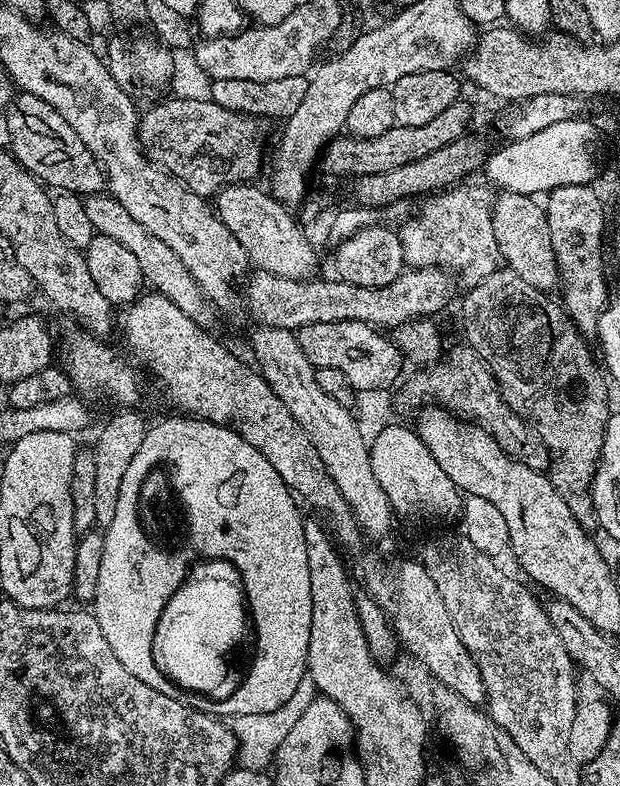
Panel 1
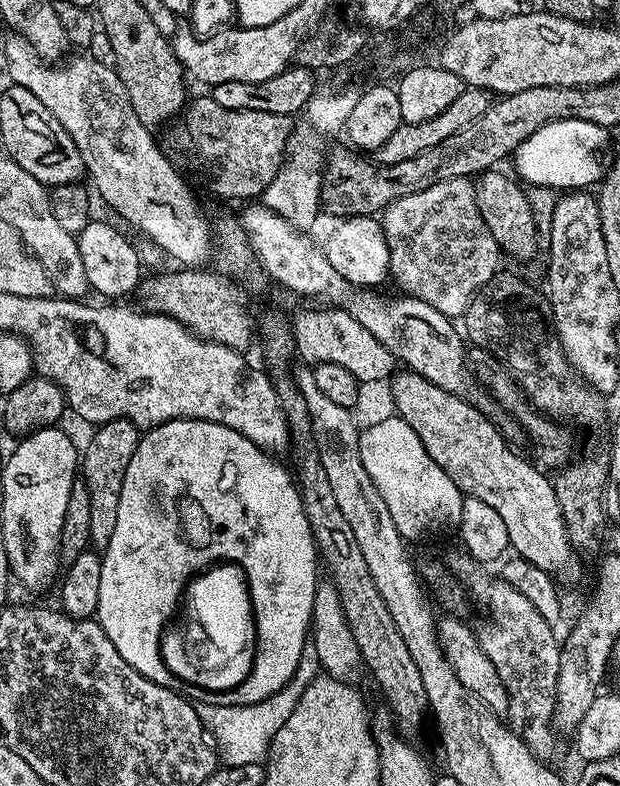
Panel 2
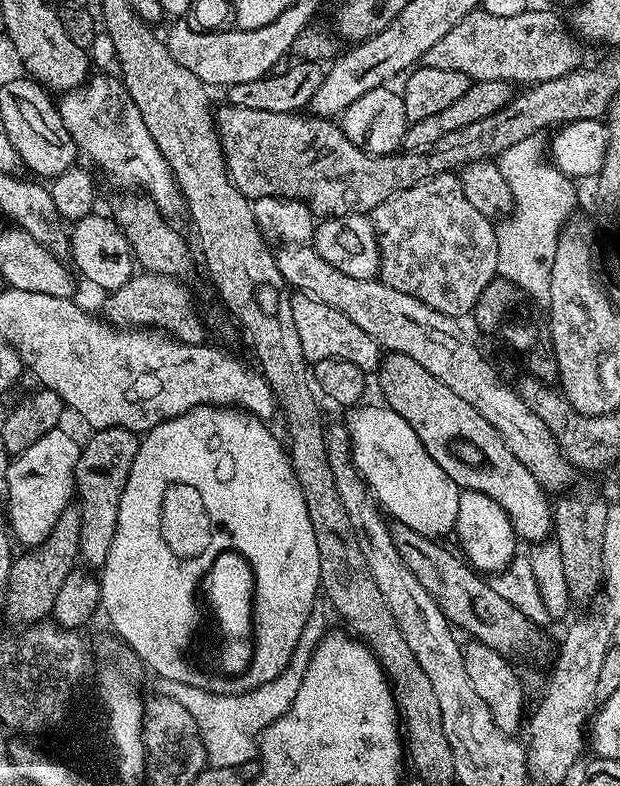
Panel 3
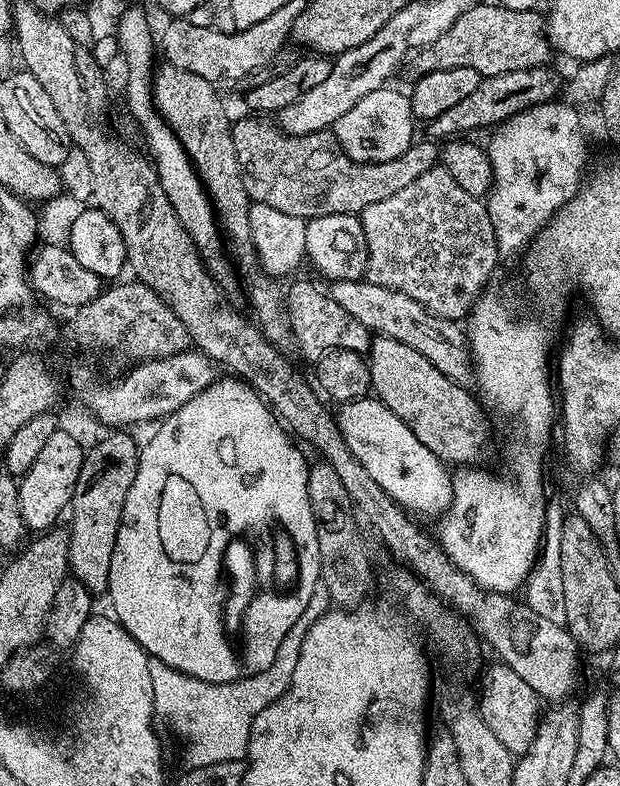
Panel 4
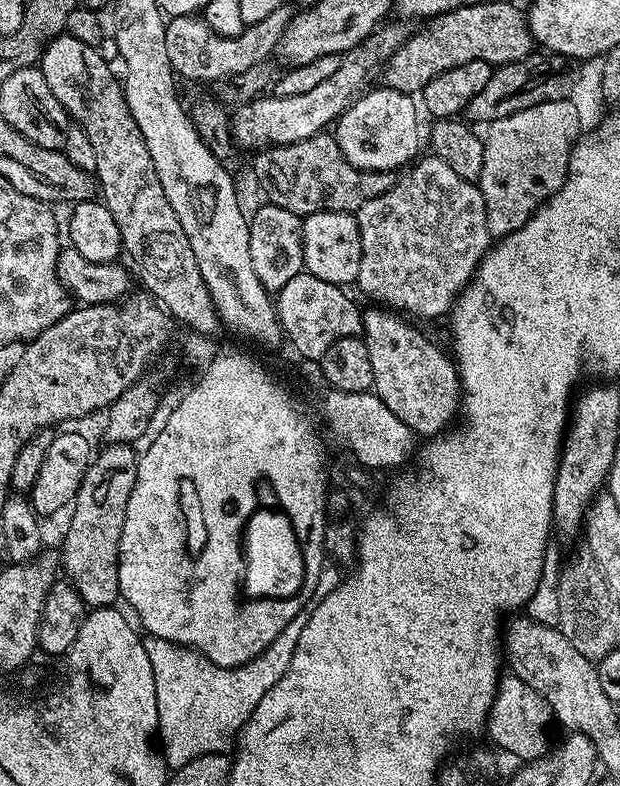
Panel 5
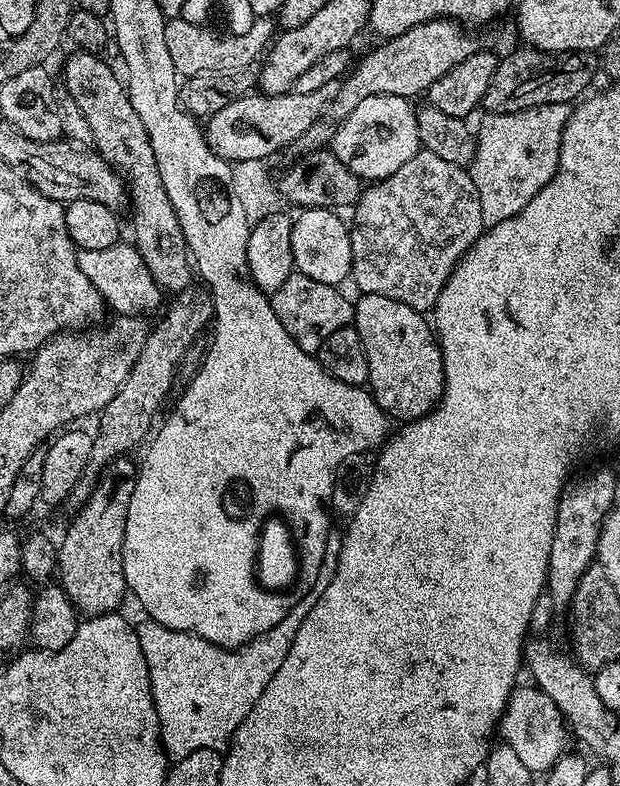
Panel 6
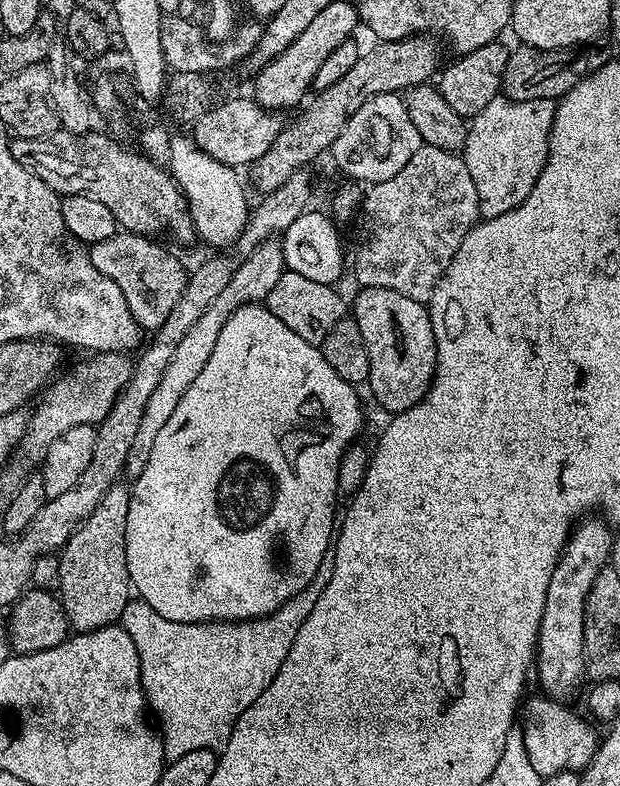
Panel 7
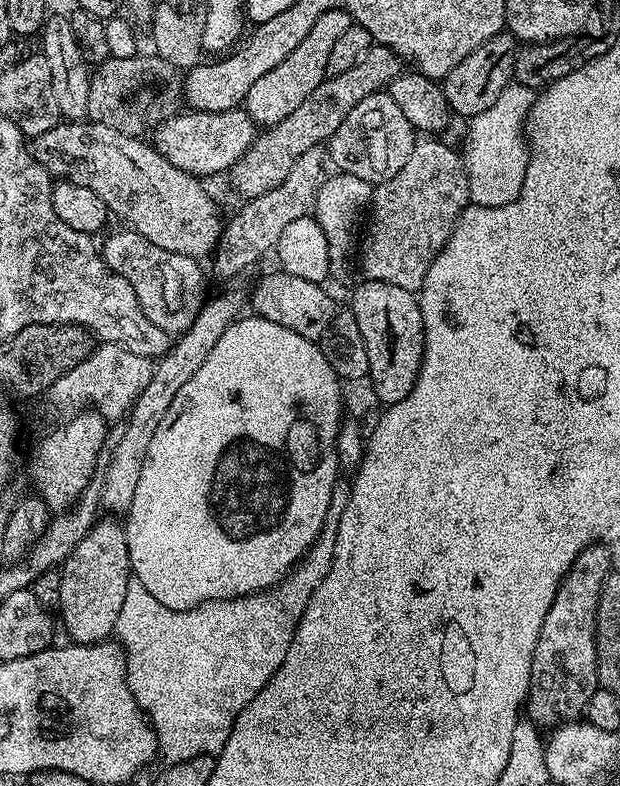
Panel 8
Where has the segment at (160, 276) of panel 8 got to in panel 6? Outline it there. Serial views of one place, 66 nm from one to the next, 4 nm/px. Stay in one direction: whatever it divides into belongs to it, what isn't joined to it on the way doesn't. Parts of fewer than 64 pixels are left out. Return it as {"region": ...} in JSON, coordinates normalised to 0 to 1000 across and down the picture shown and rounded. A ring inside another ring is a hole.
{"region":[[[195,308],[171,318],[132,316],[123,322],[123,332],[132,349],[139,349],[139,354],[145,354],[145,359],[165,374],[173,391],[179,396],[182,392],[182,398],[195,402],[239,399],[232,397],[245,397],[256,389],[261,368],[235,338],[235,333],[221,318],[218,309]]]}

